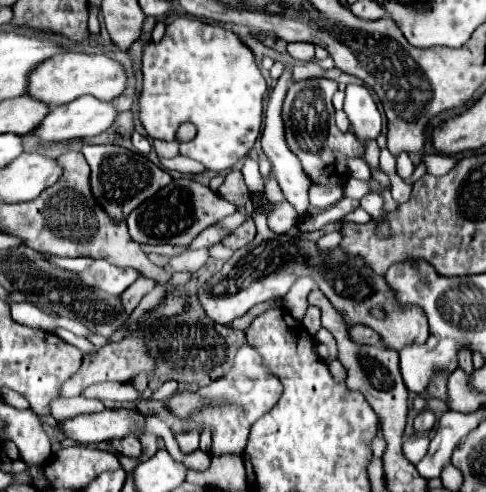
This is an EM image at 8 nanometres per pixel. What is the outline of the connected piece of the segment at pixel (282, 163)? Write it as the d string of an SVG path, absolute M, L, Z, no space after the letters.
M285 63L285 71L283 75L279 77L275 89L271 91L269 95L269 101L267 101L267 111L265 111L265 123L263 123L263 133L261 133L261 147L265 151L265 155L269 157L269 161L273 163L273 175L285 195L285 199L297 209L299 215L305 215L307 207L309 207L309 197L307 197L307 191L309 191L309 177L303 173L303 167L301 167L301 161L297 161L297 155L285 145L285 125L283 125L283 117L281 117L281 105L285 101L285 93L291 85L291 77L293 77L293 65Z

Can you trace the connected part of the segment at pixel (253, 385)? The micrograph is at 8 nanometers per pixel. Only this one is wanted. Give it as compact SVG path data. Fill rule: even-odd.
M243 341L237 351L233 369L227 375L219 377L215 383L199 389L197 393L179 393L171 397L169 407L175 415L191 417L197 425L209 425L213 429L213 455L241 455L247 445L253 421L257 421L263 413L267 413L267 409L275 405L275 401L281 397L281 391L281 381L269 371L269 367L263 365L261 355L253 349L253 345Z

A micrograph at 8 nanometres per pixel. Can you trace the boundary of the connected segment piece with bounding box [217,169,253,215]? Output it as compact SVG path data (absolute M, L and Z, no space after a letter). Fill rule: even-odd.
M231 169L227 173L223 184L217 189L217 193L221 197L229 199L231 203L235 203L241 213L247 213L249 215L253 211L251 197L249 197L251 193L249 193L249 189L245 185L243 175L239 169Z

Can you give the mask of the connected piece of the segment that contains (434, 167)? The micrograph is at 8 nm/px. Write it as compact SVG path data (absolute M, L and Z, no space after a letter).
M443 153L423 157L423 161L427 163L427 171L431 175L445 175L447 171L451 171L451 167L455 167L457 159L459 157L455 157L455 155L443 155Z

